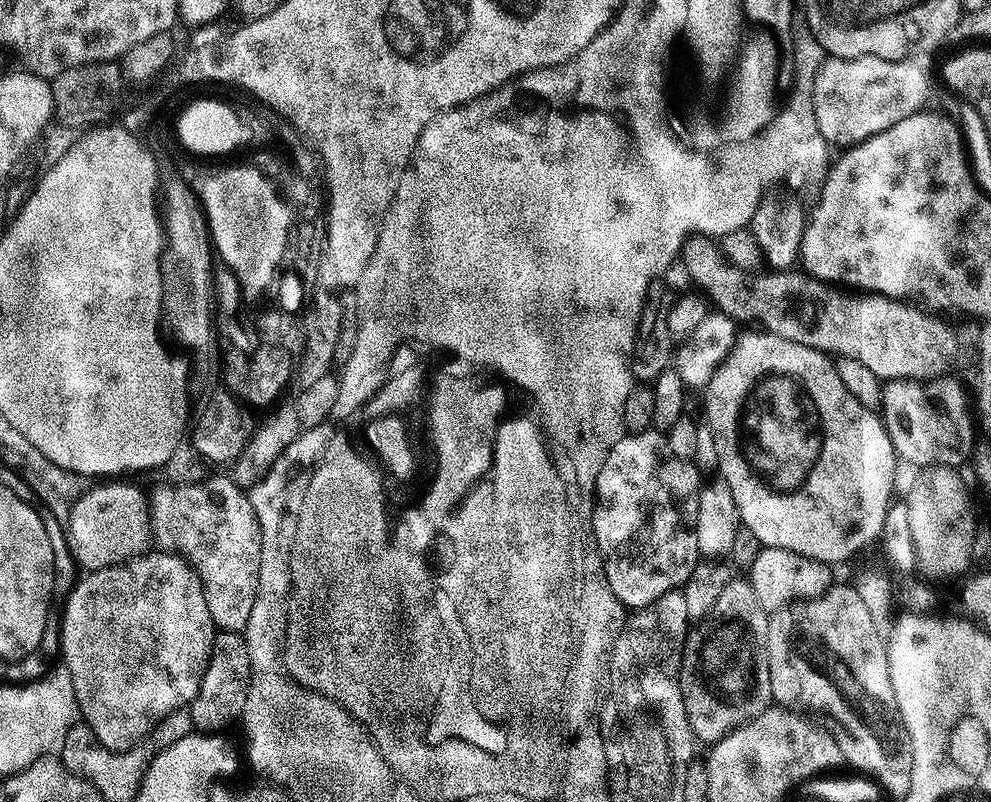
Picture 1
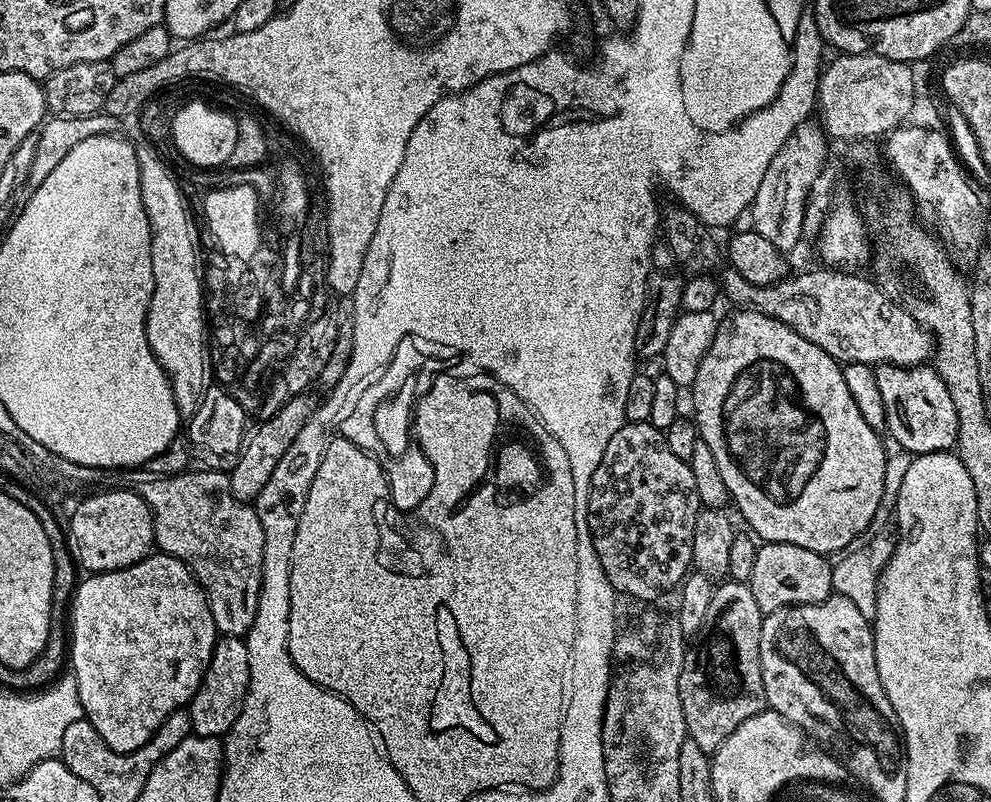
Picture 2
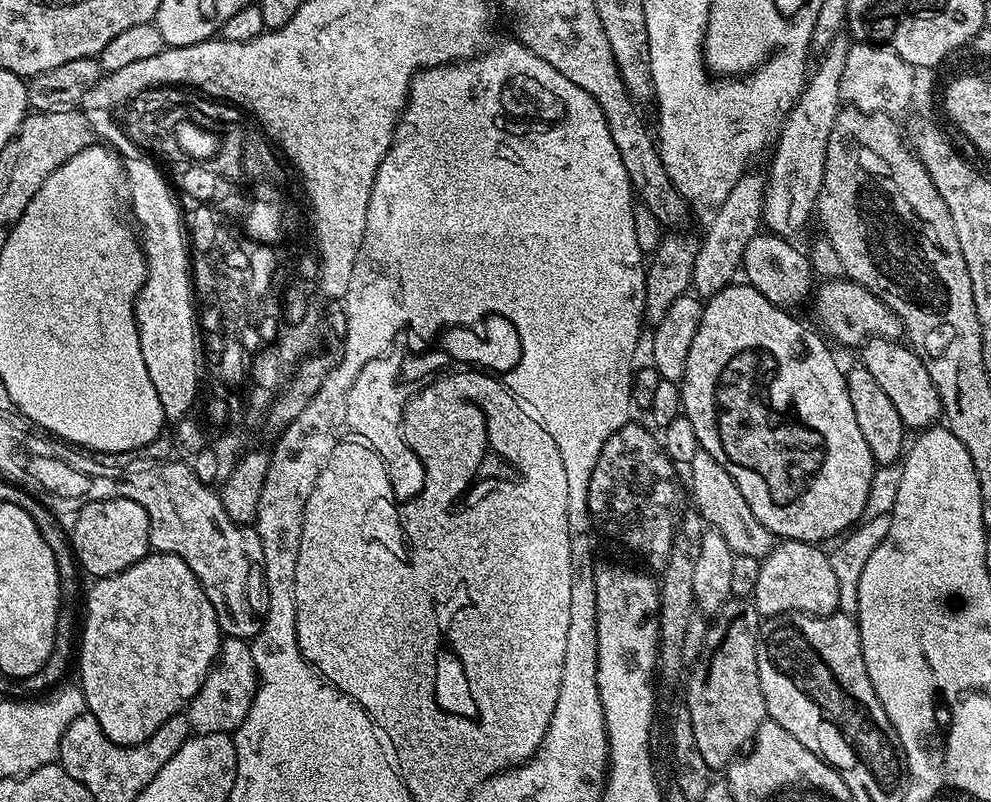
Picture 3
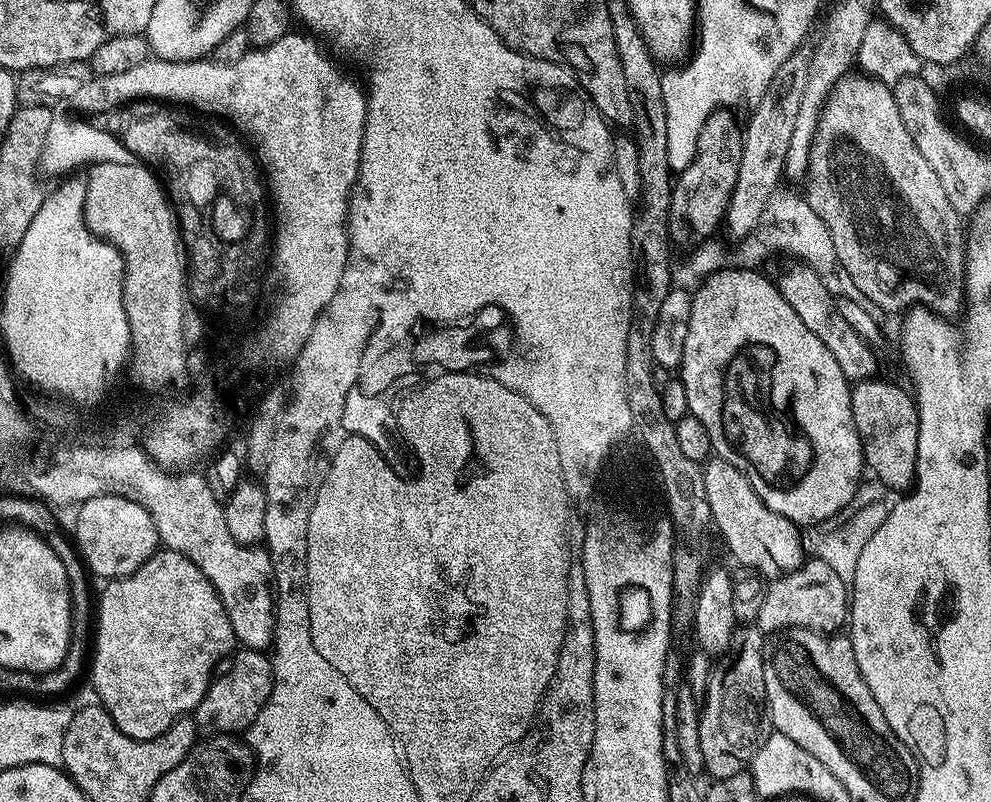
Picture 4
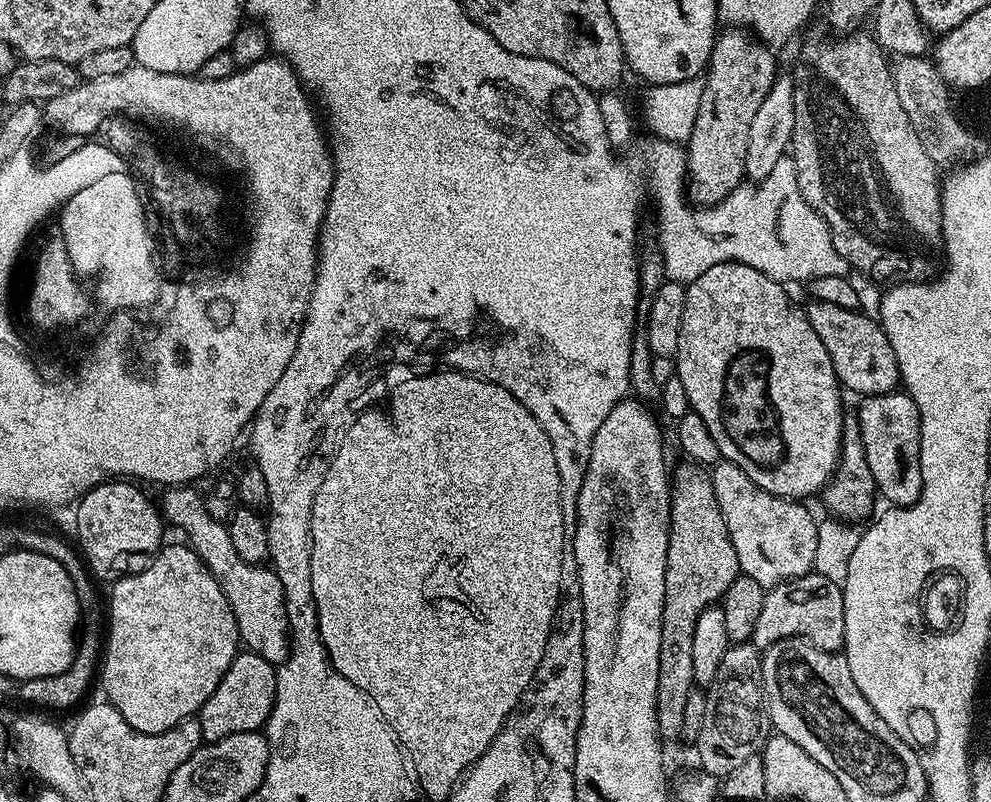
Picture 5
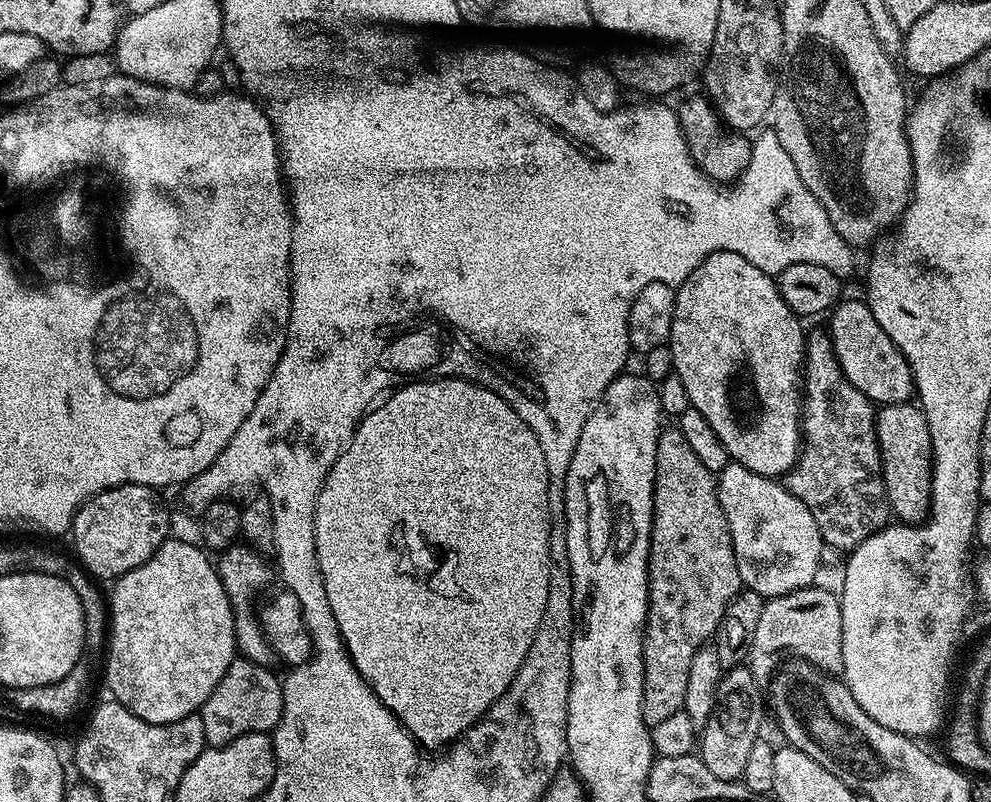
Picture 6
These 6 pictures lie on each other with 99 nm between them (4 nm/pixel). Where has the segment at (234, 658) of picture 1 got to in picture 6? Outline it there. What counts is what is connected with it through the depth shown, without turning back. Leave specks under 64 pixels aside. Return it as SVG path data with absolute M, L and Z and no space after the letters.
M243 658L233 660L226 674L222 674L222 682L214 686L210 698L206 698L198 713L209 745L229 744L234 742L234 738L242 738L255 732L271 733L278 726L284 705L284 685L281 677L276 677L272 670L267 664L250 662Z

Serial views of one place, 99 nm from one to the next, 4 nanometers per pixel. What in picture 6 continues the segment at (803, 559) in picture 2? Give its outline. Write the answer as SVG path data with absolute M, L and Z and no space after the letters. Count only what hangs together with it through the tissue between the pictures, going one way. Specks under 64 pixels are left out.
M813 586L765 599L747 663L756 680L768 682L785 658L808 660L815 668L823 668L829 674L839 673L843 669L842 610L835 591Z

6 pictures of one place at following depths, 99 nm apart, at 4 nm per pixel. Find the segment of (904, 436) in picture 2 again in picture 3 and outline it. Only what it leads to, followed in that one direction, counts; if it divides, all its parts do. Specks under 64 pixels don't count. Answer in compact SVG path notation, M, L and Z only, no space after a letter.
M871 336L865 340L859 349L862 367L874 374L878 386L889 395L890 400L898 409L898 416L902 418L905 429L923 430L931 428L941 419L940 395L930 382L930 374L926 374L926 366L922 366L922 358L913 352L911 347L905 346L896 338L887 336Z

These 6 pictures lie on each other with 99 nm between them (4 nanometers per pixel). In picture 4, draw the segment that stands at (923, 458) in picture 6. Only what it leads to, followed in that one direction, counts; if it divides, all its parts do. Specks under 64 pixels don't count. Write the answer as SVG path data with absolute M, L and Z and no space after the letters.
M880 379L857 380L851 385L850 406L854 426L862 442L867 471L882 481L888 490L904 494L916 482L920 419L913 393L907 387L899 388L888 380Z

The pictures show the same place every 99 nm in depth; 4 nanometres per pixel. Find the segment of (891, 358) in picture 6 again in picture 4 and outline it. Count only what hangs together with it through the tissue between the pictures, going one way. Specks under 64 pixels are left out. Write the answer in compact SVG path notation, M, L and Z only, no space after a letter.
M794 262L790 264L776 280L779 291L794 309L794 314L802 319L807 327L821 339L826 350L830 350L834 360L841 367L843 376L850 382L857 380L873 379L879 372L878 360L873 351L875 349L869 344L869 341L861 338L850 326L836 308L835 297L824 288L821 280L821 273L813 270L812 267L806 267L803 262Z

